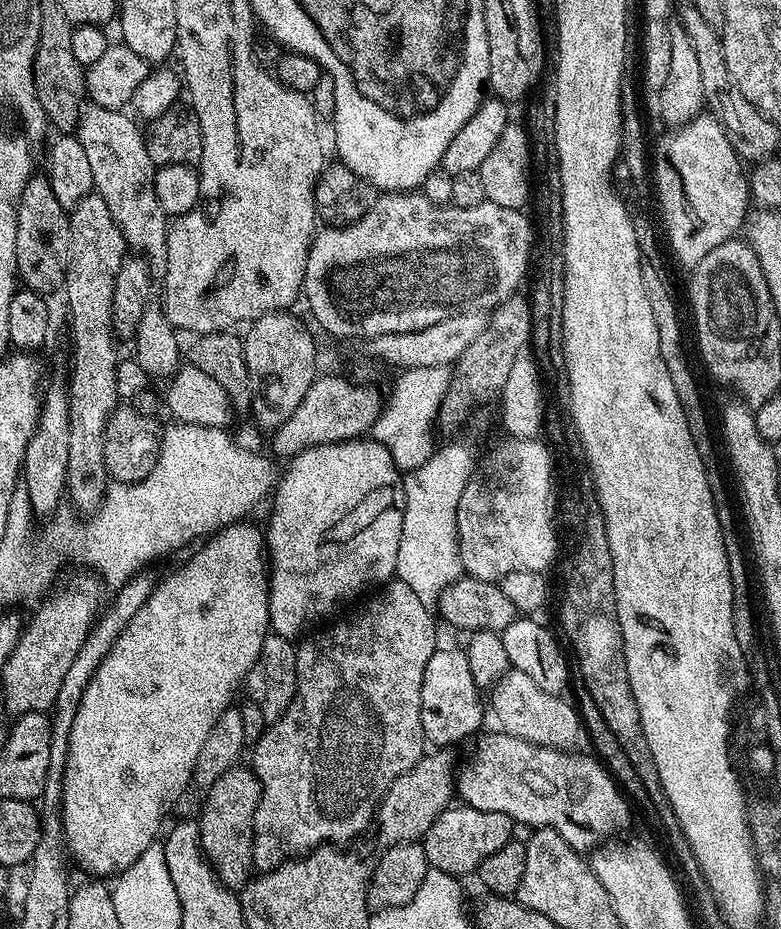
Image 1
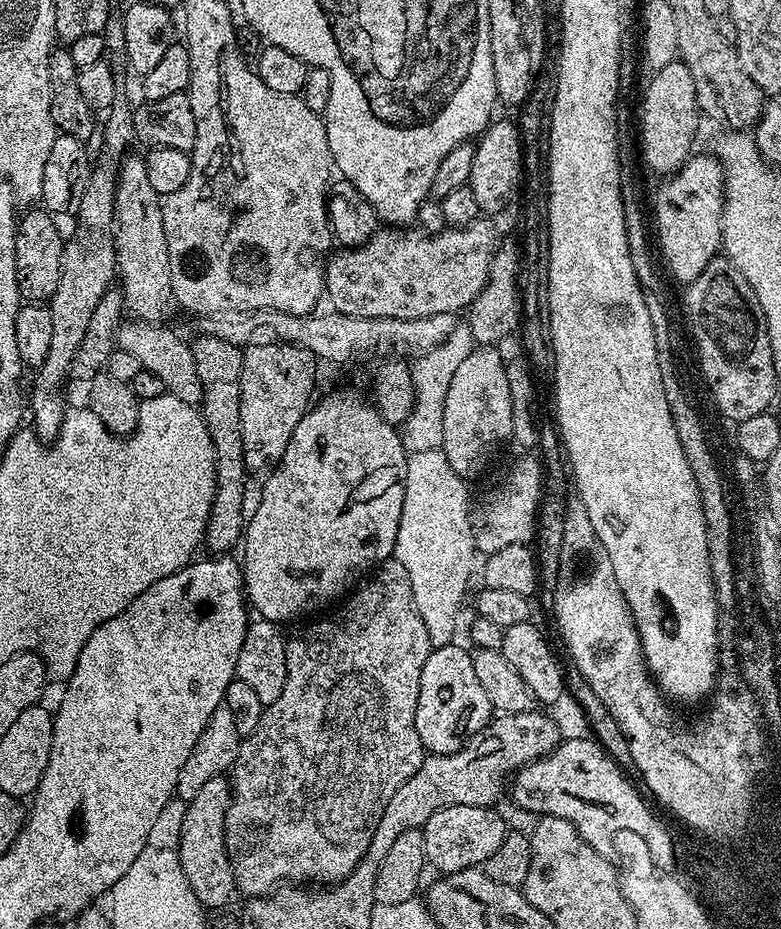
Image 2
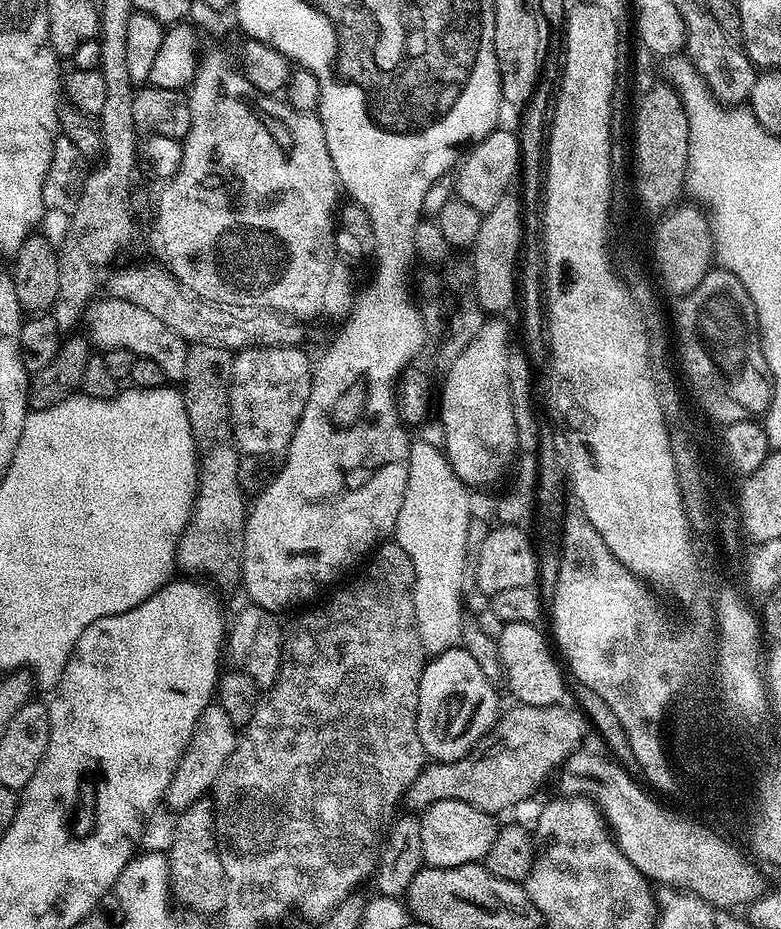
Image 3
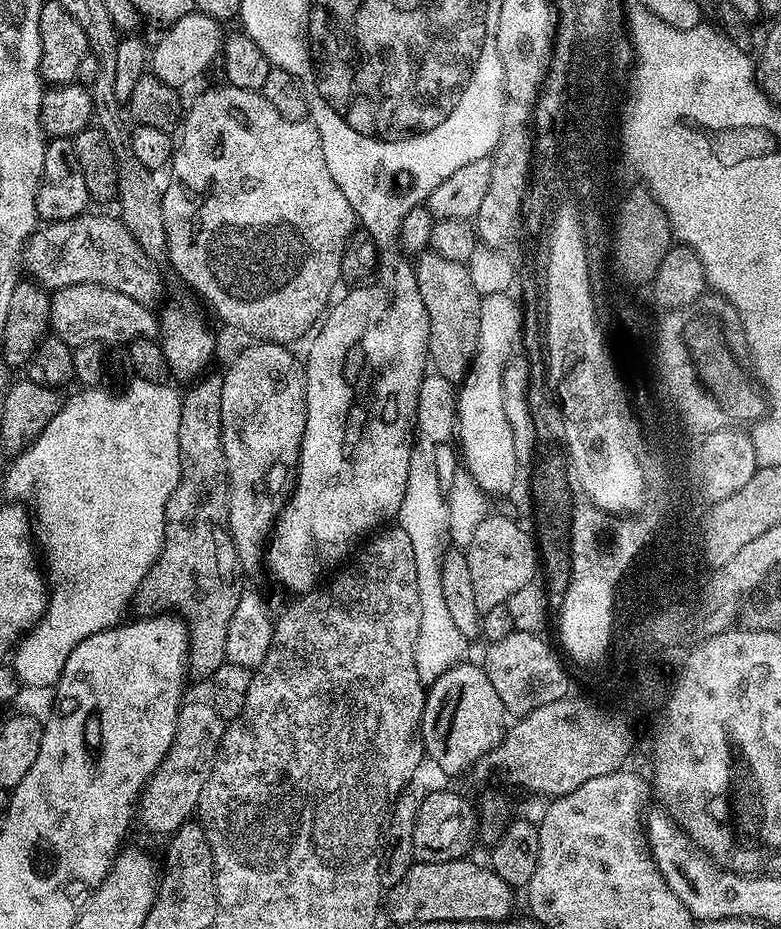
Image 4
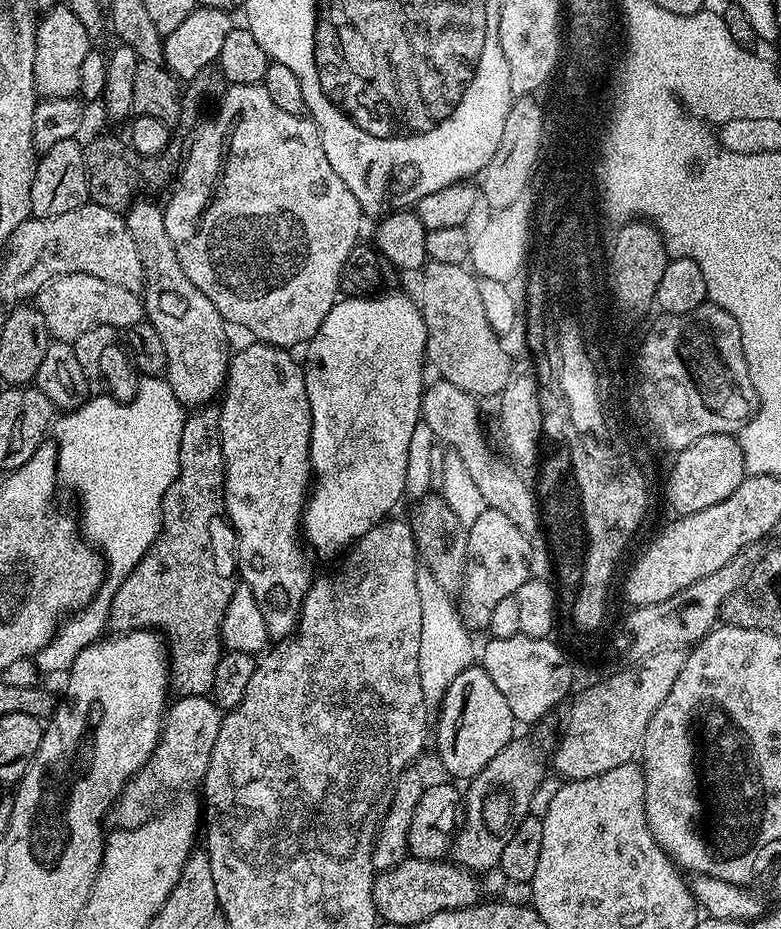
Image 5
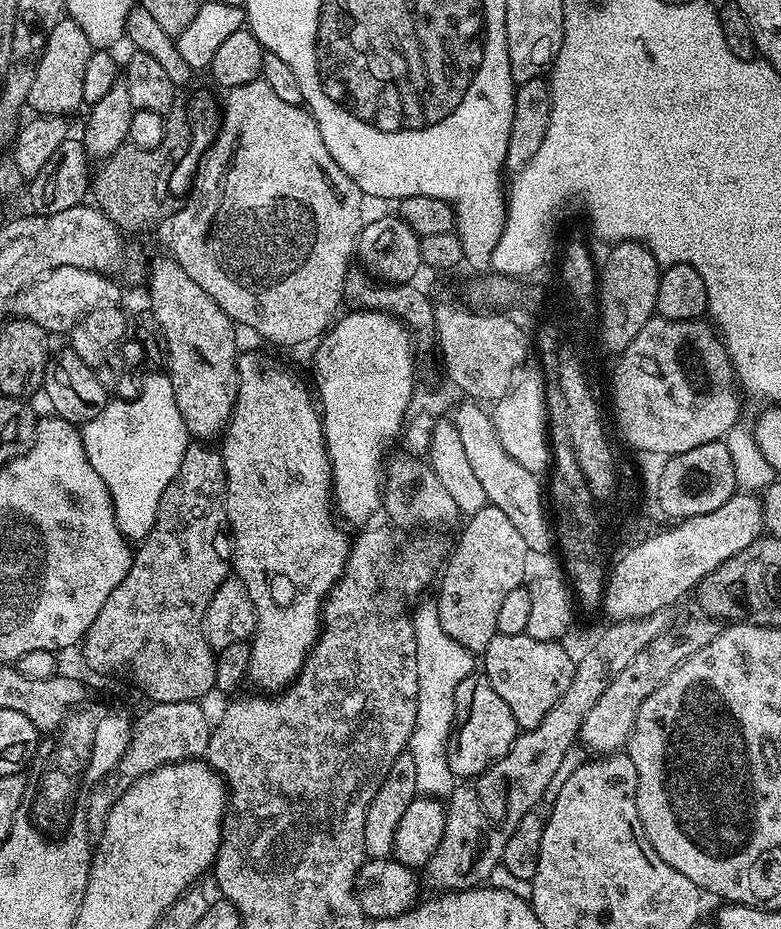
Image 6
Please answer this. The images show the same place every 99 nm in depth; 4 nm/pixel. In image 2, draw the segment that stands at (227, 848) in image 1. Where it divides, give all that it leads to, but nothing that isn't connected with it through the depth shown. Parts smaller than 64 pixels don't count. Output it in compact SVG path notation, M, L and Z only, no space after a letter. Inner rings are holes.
M227 775L215 776L194 794L192 800L187 801L184 812L184 821L180 824L180 844L178 851L182 870L194 890L194 894L204 905L205 909L220 908L228 899L231 898L232 892L237 891L236 872L232 868L232 860L228 857L228 851L224 845L224 823L226 822L226 813L228 813L228 804L232 801L232 786Z

